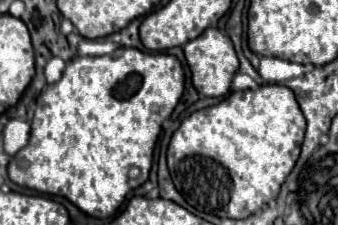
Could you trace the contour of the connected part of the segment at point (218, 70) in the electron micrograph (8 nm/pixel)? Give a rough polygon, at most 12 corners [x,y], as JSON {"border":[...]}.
{"border":[[209,27],[183,47],[193,87],[229,93],[239,59],[229,35]]}

